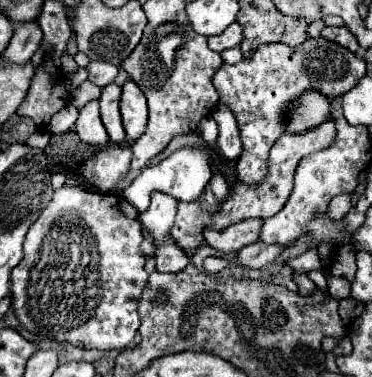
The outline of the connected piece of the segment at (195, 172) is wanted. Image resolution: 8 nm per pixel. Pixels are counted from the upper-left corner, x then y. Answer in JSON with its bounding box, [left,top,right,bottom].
[121,147,211,213]

